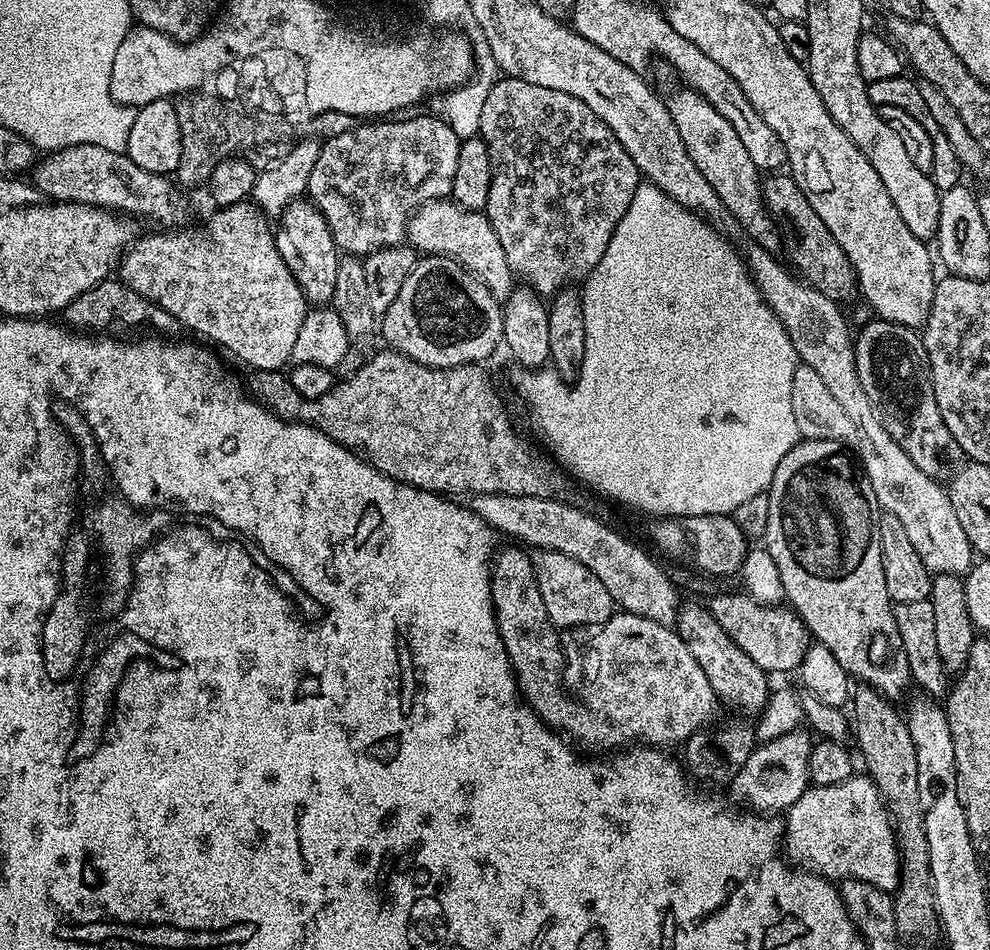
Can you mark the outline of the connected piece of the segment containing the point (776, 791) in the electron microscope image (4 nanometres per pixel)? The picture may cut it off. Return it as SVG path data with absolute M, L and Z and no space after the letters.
M793 730L782 734L773 740L764 740L757 743L756 749L746 758L746 762L738 770L738 774L730 785L730 791L740 800L745 800L749 804L751 811L756 814L784 814L798 798L810 787L810 756L814 745L814 740L807 731Z

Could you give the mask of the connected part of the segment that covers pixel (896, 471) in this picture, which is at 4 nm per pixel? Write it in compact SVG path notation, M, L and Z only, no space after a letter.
M752 244L749 249L746 252L746 263L748 271L752 273L752 281L757 284L764 301L782 322L792 343L793 353L817 371L818 378L826 382L830 394L834 394L842 410L846 410L850 422L854 422L857 437L861 441L864 439L859 463L870 486L874 486L874 494L881 509L894 514L894 518L906 526L906 534L910 542L914 542L914 550L918 550L918 556L929 572L945 572L951 576L967 573L974 564L974 549L966 538L966 530L962 530L962 522L958 522L958 514L954 514L954 506L950 506L947 491L941 485L939 488L936 485L939 483L933 477L922 474L922 470L910 462L910 454L906 454L906 450L894 442L886 426L882 426L870 398L866 398L866 390L862 390L856 369L854 336L851 331L848 333L848 324L840 313L841 305L798 279L762 245Z

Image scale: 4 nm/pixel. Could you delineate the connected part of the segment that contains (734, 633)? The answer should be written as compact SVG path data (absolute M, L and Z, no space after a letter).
M747 593L740 594L718 594L706 604L708 612L715 621L722 626L722 630L734 639L736 645L750 658L754 659L755 664L769 674L775 672L794 672L802 663L804 655L810 646L810 634L804 621L799 615L789 607L777 604L761 604L750 597Z

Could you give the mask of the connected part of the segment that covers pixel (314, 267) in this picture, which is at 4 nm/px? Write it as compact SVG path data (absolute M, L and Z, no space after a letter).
M299 198L285 206L278 216L278 221L280 221L280 229L277 227L274 235L279 256L294 274L295 280L311 305L329 305L335 293L340 251L334 242L326 218L311 200Z

